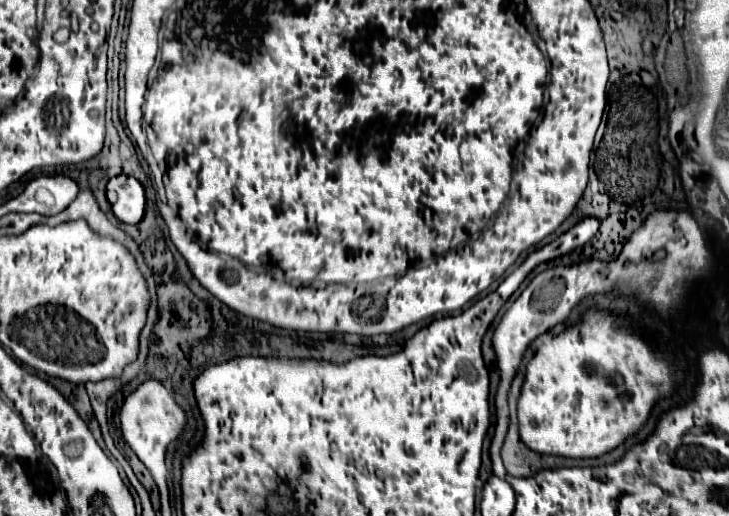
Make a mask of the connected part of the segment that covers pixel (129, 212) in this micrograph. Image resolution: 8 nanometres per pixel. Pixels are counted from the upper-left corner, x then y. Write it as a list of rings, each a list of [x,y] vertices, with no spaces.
[[[115,176],[107,184],[113,214],[125,224],[137,224],[145,212],[145,192],[135,176]]]

